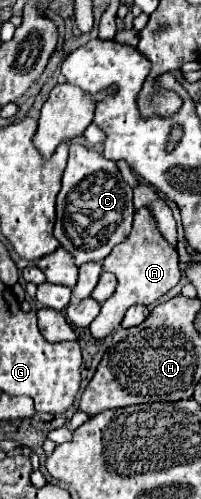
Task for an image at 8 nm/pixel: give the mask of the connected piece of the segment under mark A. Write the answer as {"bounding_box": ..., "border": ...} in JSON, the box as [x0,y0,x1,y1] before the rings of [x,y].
{"bounding_box":[90,208,180,338],"border":[[[138,208],[134,212],[134,224],[130,236],[126,236],[124,242],[116,244],[112,252],[102,260],[104,270],[112,272],[118,280],[116,292],[102,304],[100,314],[96,320],[90,324],[90,334],[94,338],[106,338],[108,334],[114,332],[114,326],[122,322],[124,312],[134,306],[144,302],[144,306],[156,302],[162,298],[170,288],[174,288],[180,280],[180,266],[178,266],[178,252],[176,248],[164,240],[164,236],[158,230],[158,224],[154,216],[148,212],[148,208]]]}

